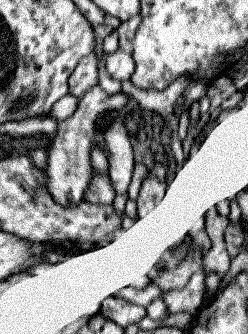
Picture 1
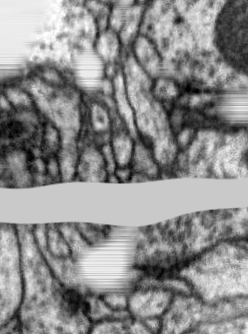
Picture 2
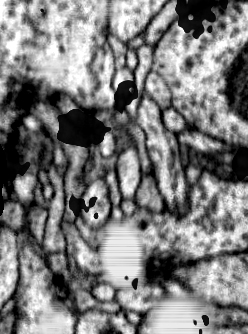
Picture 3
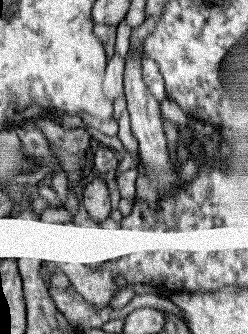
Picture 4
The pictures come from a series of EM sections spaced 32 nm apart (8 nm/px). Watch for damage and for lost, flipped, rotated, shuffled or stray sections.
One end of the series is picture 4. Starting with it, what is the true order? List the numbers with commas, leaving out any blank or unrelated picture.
4, 2, 3, 1

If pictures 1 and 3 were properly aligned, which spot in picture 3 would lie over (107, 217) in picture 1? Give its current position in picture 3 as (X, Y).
(142, 226)

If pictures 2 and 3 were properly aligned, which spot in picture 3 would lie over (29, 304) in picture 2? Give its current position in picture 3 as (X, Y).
(23, 292)

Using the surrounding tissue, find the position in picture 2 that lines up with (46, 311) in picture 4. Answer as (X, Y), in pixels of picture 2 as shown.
(44, 280)

